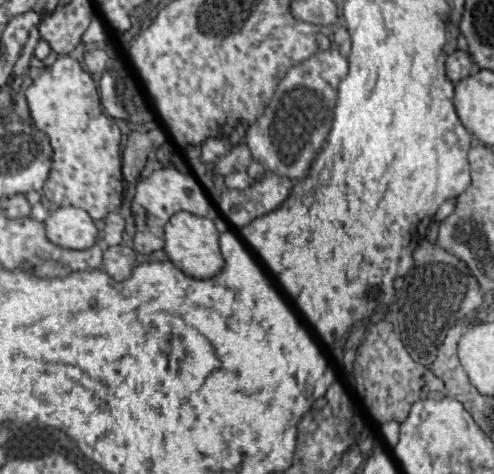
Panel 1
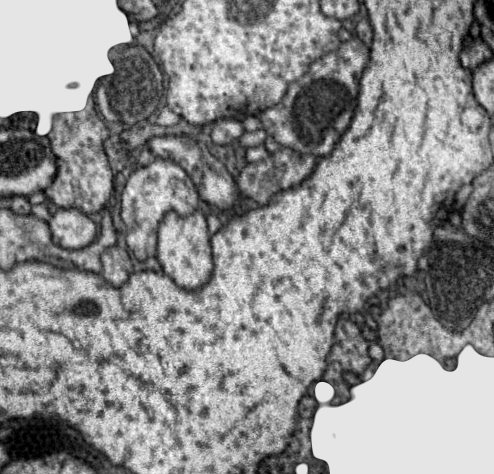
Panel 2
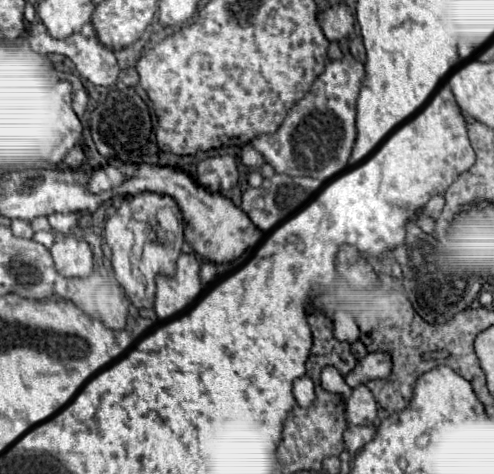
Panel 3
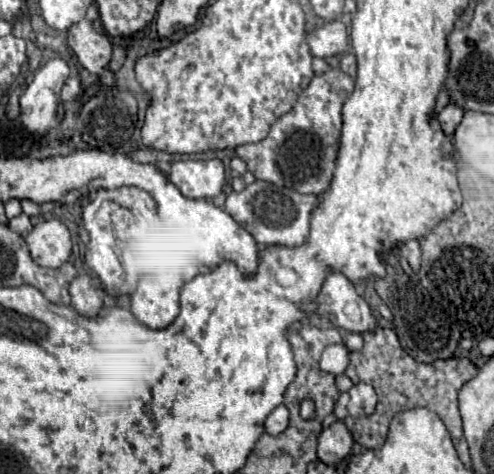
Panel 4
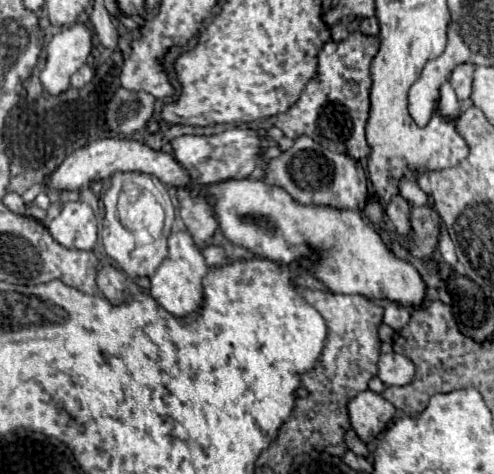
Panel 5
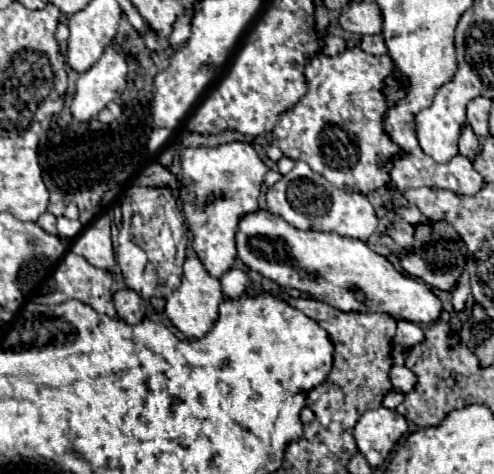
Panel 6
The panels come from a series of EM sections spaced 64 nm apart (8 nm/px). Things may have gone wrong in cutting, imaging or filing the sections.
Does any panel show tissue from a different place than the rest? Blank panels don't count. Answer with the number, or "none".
none

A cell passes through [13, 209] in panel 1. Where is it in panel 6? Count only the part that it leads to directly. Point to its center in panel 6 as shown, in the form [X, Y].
[49, 223]

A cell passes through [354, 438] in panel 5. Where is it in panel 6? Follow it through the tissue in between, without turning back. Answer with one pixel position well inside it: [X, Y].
[359, 467]

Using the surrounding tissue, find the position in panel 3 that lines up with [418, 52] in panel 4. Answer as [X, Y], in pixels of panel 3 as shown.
[424, 32]

